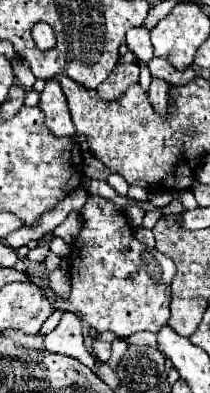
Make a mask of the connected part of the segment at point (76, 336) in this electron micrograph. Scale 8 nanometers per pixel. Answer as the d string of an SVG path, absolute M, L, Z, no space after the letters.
M64 311L58 327L44 337L44 347L54 353L64 353L80 359L90 369L98 366L99 361L84 347L84 335L82 335L82 321L70 313Z

